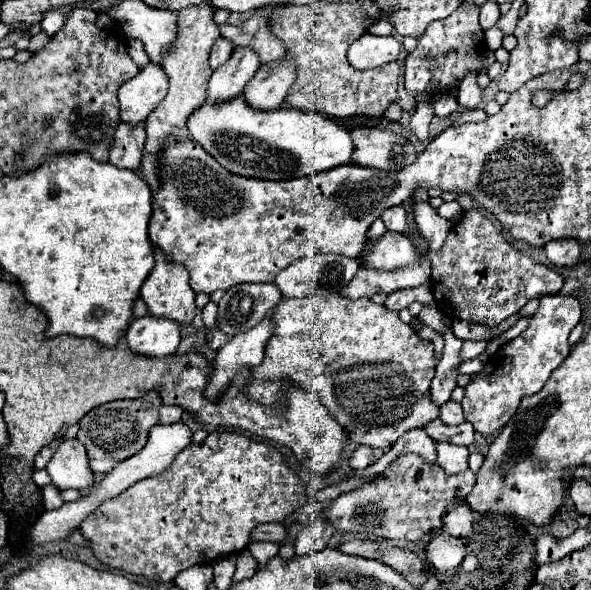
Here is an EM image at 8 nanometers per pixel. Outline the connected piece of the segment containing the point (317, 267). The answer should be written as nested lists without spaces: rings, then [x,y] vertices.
[[[318,253],[314,257],[302,257],[290,267],[282,269],[276,275],[276,285],[280,287],[284,297],[308,297],[312,293],[336,293],[340,291],[360,269],[356,259],[344,257],[344,255],[332,255],[332,253]]]

